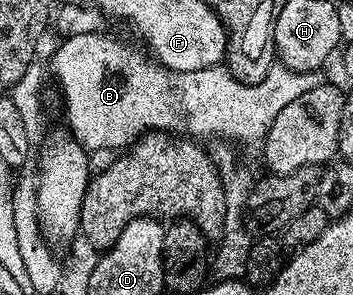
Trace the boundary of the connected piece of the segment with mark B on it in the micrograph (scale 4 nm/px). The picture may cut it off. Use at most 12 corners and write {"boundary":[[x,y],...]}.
{"boundary":[[99,31],[54,53],[90,151],[151,131],[259,142],[320,83],[177,73]]}

